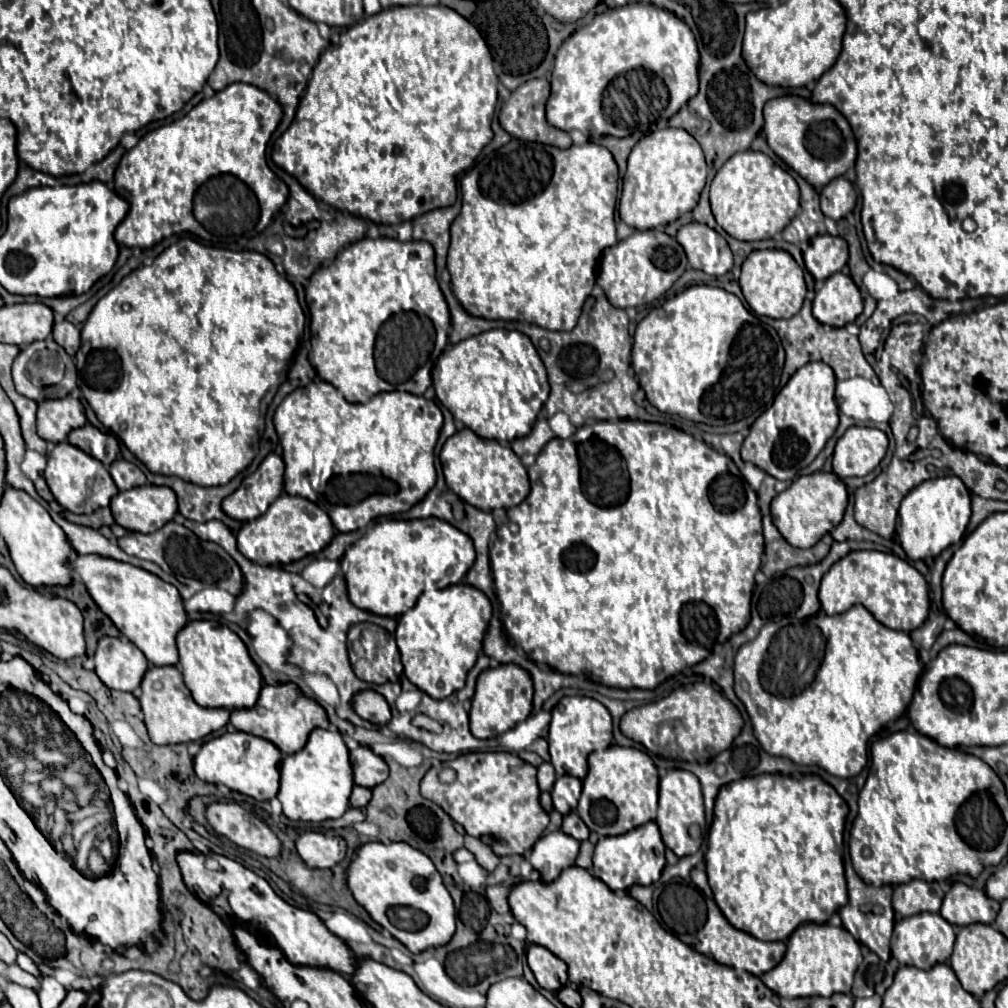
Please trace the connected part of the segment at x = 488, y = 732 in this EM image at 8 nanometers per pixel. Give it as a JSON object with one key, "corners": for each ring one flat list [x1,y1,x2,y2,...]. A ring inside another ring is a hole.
{"corners":[[514,664,488,668,478,676,476,692,470,710,470,732,476,738,496,738,506,730,512,730,518,722,526,720,532,712,532,682,530,676]]}

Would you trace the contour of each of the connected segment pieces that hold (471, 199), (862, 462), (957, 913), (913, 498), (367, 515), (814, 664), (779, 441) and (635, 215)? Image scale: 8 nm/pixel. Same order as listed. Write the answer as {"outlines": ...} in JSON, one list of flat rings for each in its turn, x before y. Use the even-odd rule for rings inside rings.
{"outlines":[[[512,138,506,146,494,150,480,162,476,162,462,178,460,182,462,190,462,210,460,216,450,226,450,246,448,250,448,272,452,278,452,290,458,298,460,306,476,318,486,320,524,320,548,330,566,330,570,332,578,316,582,312,584,300,590,296,592,286,596,282,596,264,604,248,614,246,616,240,616,222,614,215,618,196,618,166,614,162,614,156,604,146,598,146,594,142,586,142,582,146,570,146,568,150,560,150,556,146,544,146,544,144,532,144,522,142,518,138]],[[852,426,836,442,832,468,840,478,866,476,884,458,888,436,878,428]],[[956,882,944,896,940,914,952,926,968,926,976,922,992,924,998,916,998,910,1000,904,990,900,982,890]],[[958,476,932,478,916,486,902,500,898,510,898,540,910,560,932,560,956,544,970,520,970,490]],[[320,380,320,382,310,382,308,386,296,388,292,394,288,394,282,404,276,408,274,414,274,426,276,432,280,436,280,444,282,444,282,460,284,460,284,490,290,496,302,496,314,504,318,504,322,510,326,510,326,514,330,516,332,524,340,530,340,532,354,532,358,528,364,528,370,520,378,518,378,516,390,516,390,514,398,514,398,512,408,512,414,504,418,504,428,490,434,486,436,482,436,470,434,470,434,446,438,440,438,432,442,428,442,412,436,406,434,400,426,400,424,396,416,396,410,392,382,392,376,394,374,398,370,398,364,404,350,404,342,398,342,394,330,386,328,382]],[[852,606,850,610,842,612,842,614,836,614,836,616,827,616,823,612,818,613,808,620,802,620,802,622,796,622,798,626,794,626,792,622,768,622,760,634,746,642,738,652,736,652,736,658,734,658,734,692,736,696,742,700,742,704,746,706,746,712,752,720,752,726,754,726,754,734,760,742,760,746,770,754,770,756,782,756,782,758,788,758,792,760,794,764,800,764,800,766,820,766,822,770,826,770,828,774,832,776,838,776,838,778,852,778,856,774,860,774,860,770,868,763,868,744,870,736,876,734,882,726,886,726,888,722,894,722,898,720,908,704,912,702,912,694,916,690,916,684,918,684,918,676,920,676,920,662,918,662,918,652,910,640,910,636,906,632,898,632,898,630,892,630,884,624,880,624,864,606]],[[810,362,802,366,790,380,788,384,780,390,780,394,774,398,774,404,766,414,760,414,756,422,750,428,750,434,744,438,742,444,742,460,752,462,760,470,768,472,770,476,778,480,792,480,802,468,806,468,824,448,828,438,836,432,838,426,838,406,834,400,834,372,828,364,824,362]],[[666,128,644,136,627,159,627,170,622,180,620,218,636,230,652,230,674,222,680,214,694,210,700,192,706,184,708,166,700,144,686,130]]]}

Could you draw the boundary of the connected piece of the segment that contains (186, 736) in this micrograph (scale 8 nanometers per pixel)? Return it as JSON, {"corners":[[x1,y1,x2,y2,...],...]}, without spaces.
{"corners":[[152,666,142,680,140,706,144,712,144,722,154,744,186,744,208,736,228,724,230,712,224,708,202,708,198,706,190,690,186,688,182,674,176,666]]}

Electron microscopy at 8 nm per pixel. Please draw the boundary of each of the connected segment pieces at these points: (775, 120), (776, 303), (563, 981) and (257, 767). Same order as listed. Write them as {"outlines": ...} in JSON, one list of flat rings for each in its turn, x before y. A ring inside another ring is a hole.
{"outlines":[[[798,96,774,98,764,106,762,134,774,154,794,172,798,172,814,190,822,190,830,180,844,176,856,160,856,138,846,118,826,104,810,104]],[[756,250,754,254,750,254,742,264,742,276,738,282,748,306,760,316,792,318,802,308,806,296,804,272,784,250]],[[530,944,528,948,528,966,536,976,536,982,552,992,558,992,562,986,568,984,566,964,554,956,550,950,538,944]],[[228,732,206,744,194,758,196,776,208,784,224,784,230,790,246,794,254,800,272,800,278,794,280,782,280,764,282,752,268,740,246,734,246,732]]]}

